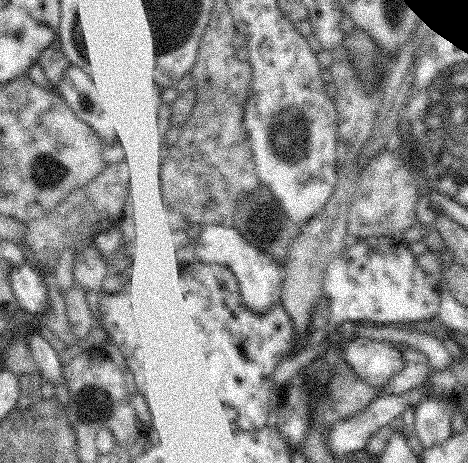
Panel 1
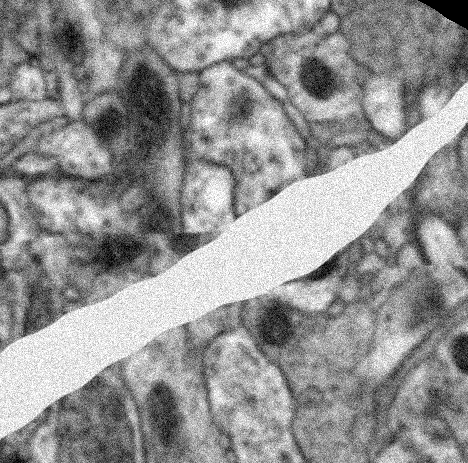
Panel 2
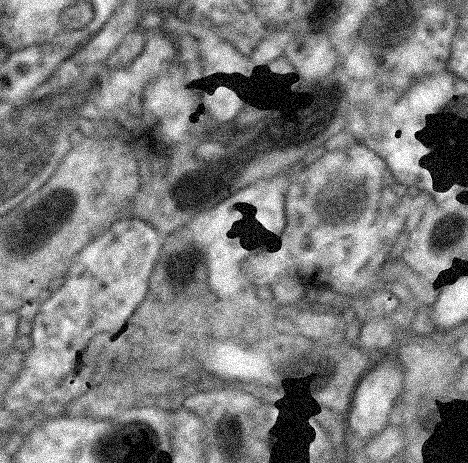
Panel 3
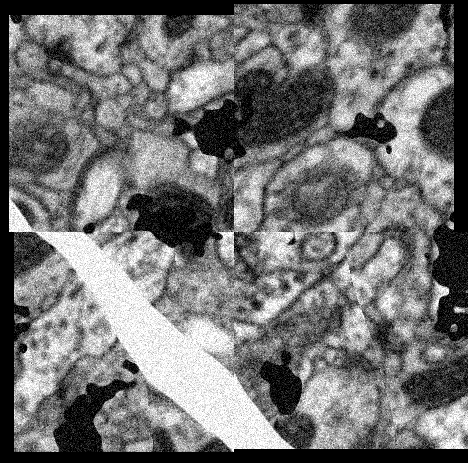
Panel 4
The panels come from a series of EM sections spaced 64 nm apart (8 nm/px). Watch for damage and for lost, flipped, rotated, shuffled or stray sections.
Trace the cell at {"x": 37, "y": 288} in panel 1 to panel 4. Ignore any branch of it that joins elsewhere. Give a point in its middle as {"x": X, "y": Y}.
{"x": 102, "y": 185}

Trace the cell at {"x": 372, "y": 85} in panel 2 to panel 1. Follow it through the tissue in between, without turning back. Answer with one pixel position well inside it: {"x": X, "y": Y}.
{"x": 45, "y": 359}

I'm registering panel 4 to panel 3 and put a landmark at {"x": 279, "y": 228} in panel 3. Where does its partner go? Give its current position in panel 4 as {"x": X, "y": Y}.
{"x": 259, "y": 220}

